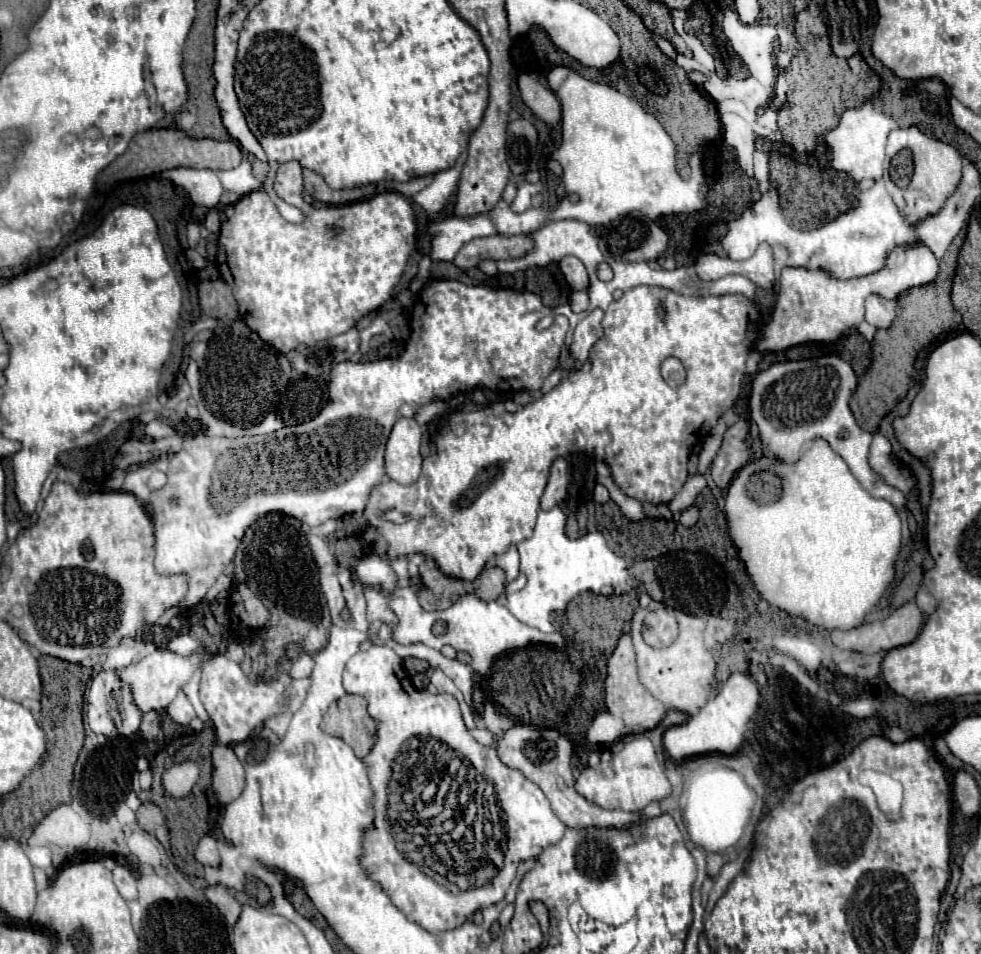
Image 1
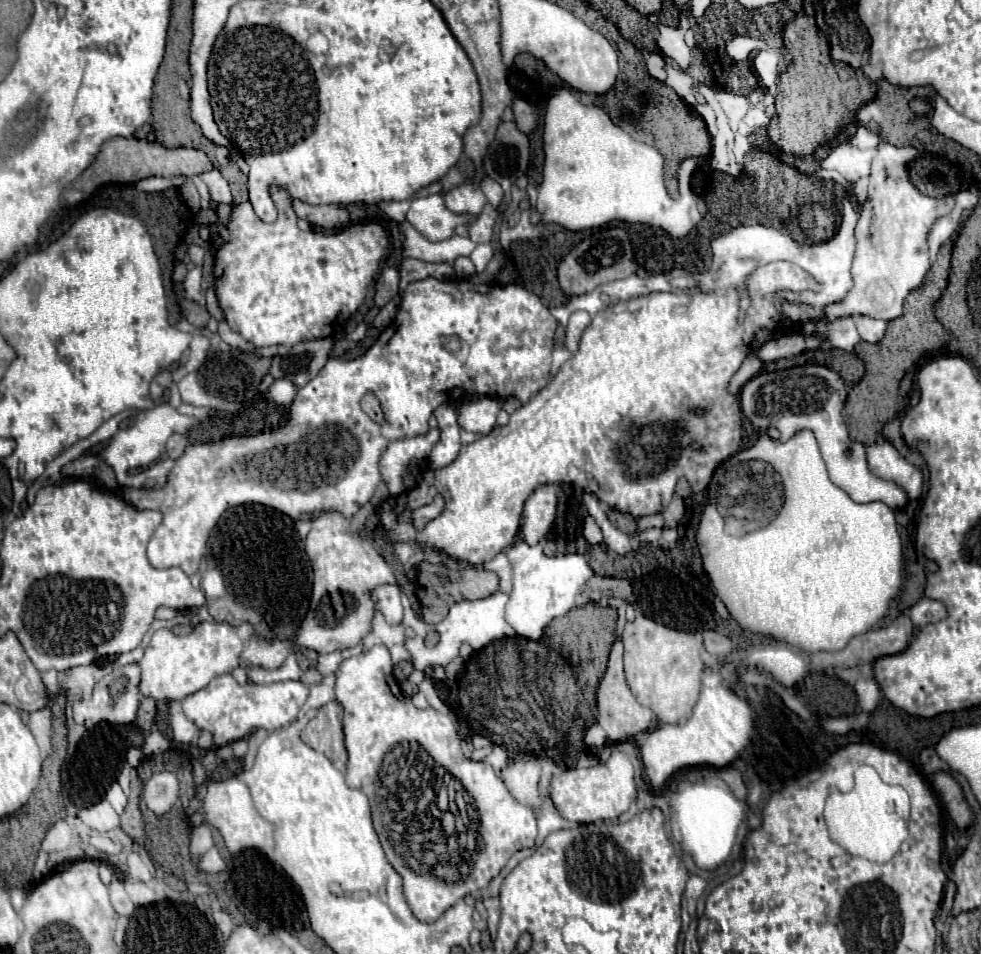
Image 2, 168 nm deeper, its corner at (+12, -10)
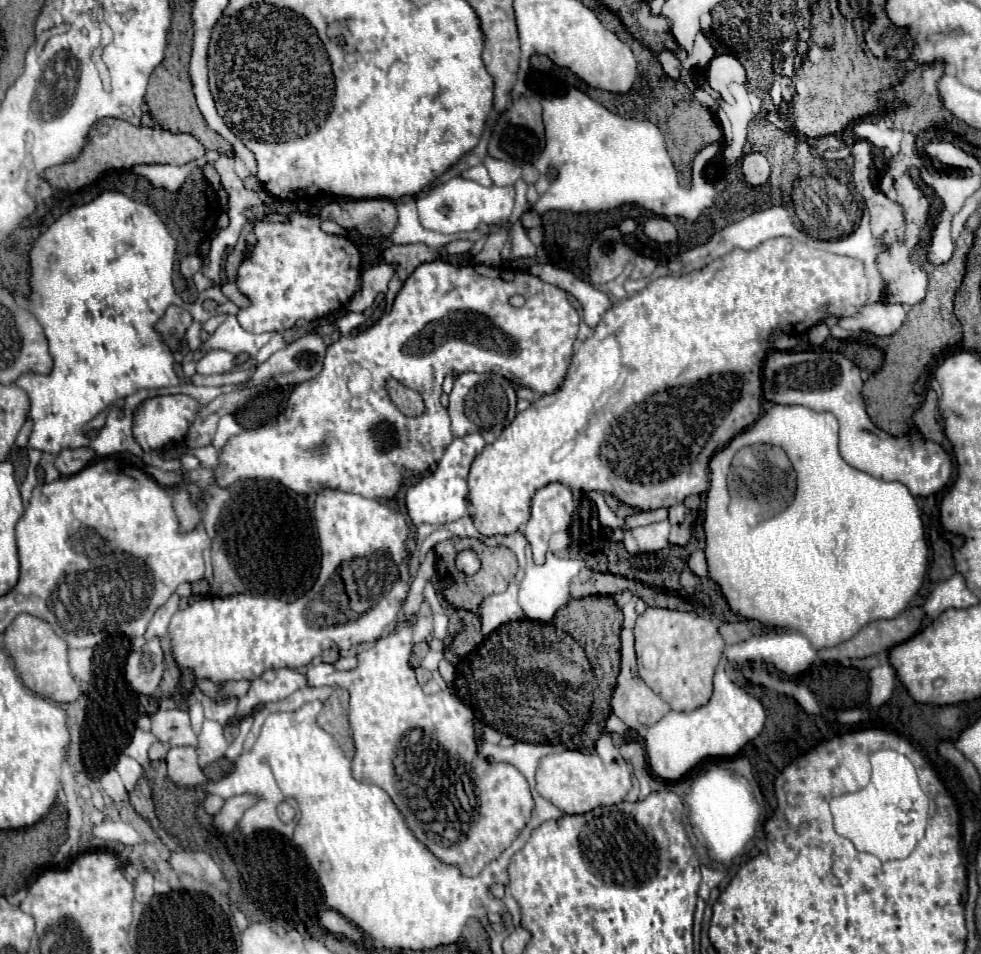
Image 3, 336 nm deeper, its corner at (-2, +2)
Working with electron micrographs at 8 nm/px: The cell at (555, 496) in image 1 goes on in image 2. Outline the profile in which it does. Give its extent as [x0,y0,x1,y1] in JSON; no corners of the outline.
[520,485,556,545]

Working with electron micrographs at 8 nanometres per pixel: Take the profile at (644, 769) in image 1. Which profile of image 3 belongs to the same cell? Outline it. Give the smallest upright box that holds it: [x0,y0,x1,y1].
[538,751,632,813]

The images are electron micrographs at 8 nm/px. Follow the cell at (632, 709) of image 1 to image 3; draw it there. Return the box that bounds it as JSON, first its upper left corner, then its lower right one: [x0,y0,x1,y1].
[612,629,670,729]

